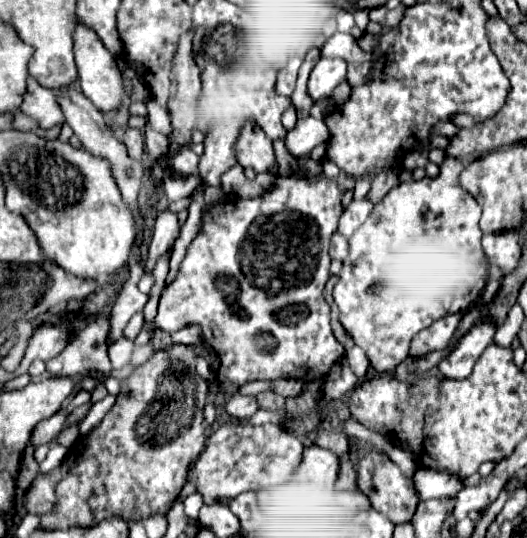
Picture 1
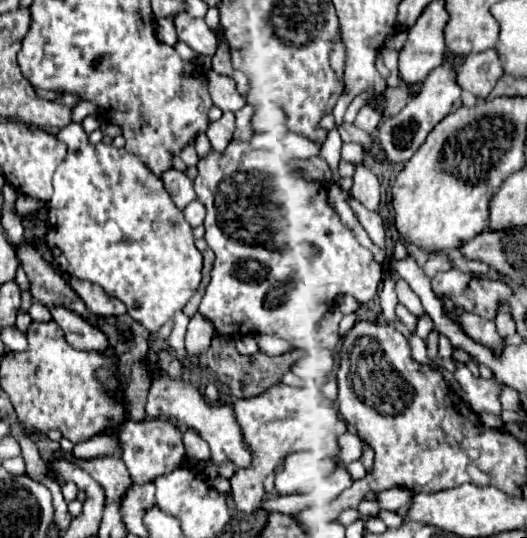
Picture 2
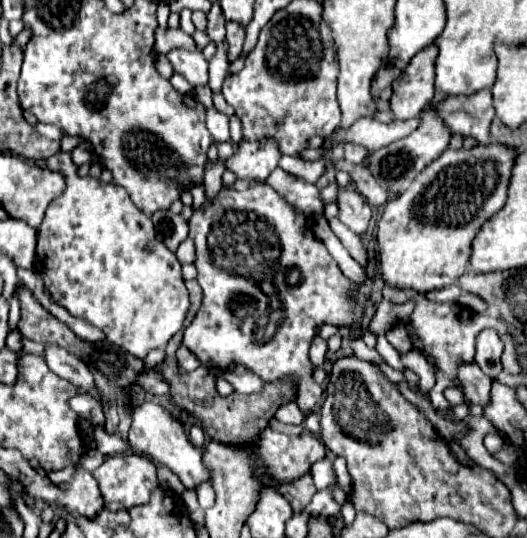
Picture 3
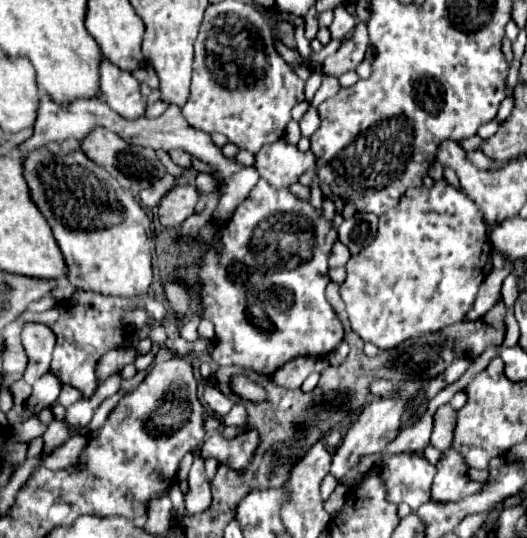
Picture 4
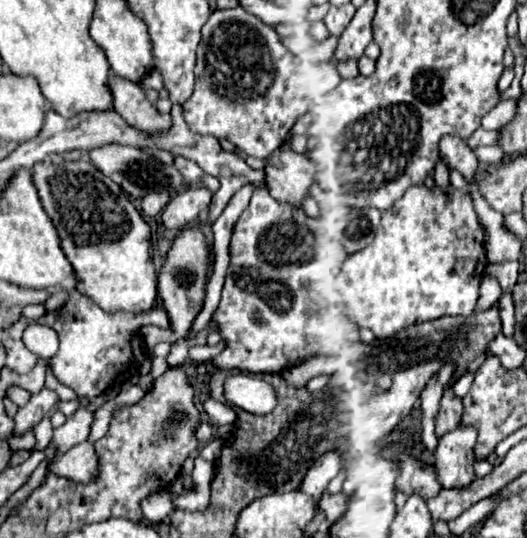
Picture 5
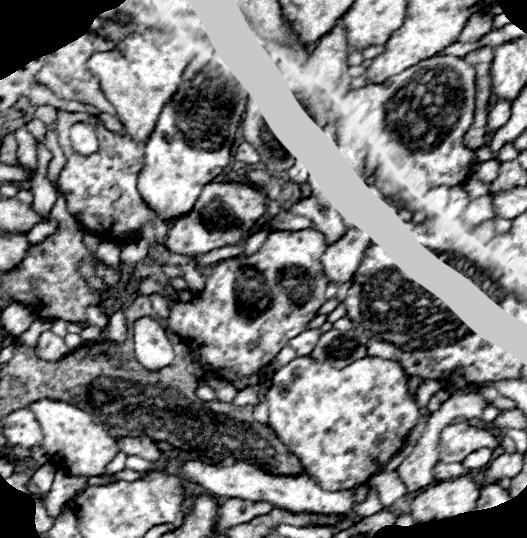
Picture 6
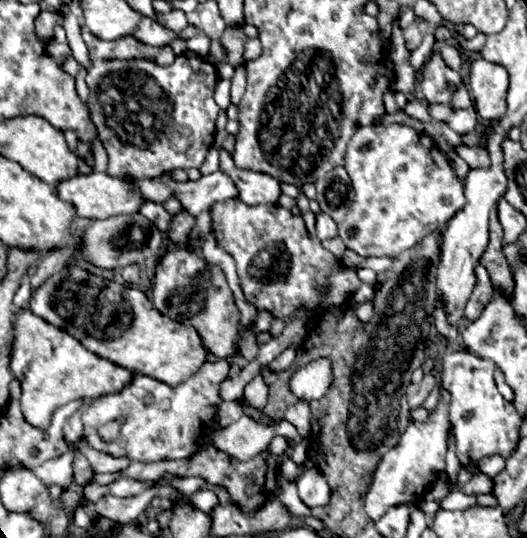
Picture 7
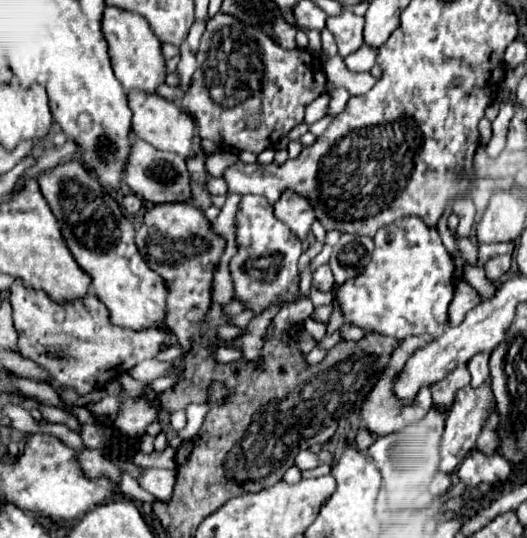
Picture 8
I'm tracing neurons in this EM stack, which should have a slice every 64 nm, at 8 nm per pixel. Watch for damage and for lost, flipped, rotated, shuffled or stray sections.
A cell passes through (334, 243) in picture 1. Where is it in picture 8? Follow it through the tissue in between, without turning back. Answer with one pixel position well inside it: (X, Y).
(323, 279)

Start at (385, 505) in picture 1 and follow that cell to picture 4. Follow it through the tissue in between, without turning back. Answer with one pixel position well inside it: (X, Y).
(408, 477)

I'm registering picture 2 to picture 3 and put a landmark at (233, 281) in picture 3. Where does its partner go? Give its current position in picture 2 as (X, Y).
(243, 242)

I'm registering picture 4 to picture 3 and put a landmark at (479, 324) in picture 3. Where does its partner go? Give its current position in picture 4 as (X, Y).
(47, 324)

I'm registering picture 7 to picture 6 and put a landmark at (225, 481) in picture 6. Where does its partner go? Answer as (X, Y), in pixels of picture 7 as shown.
(453, 311)

